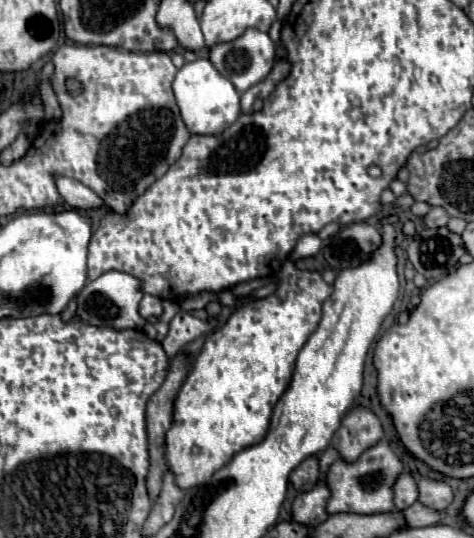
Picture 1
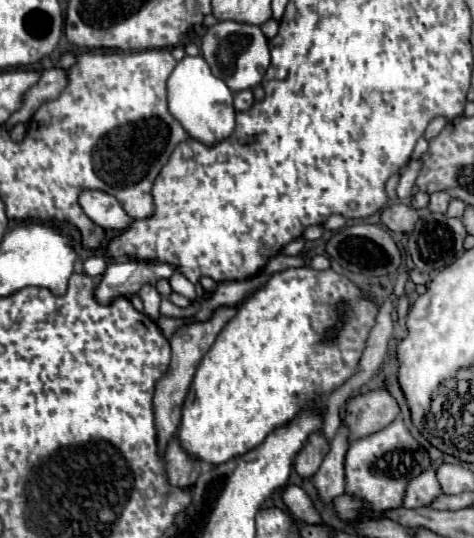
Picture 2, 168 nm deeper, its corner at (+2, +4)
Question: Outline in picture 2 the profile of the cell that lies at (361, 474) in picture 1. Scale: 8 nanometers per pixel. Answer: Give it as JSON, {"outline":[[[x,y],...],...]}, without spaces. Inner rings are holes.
{"outline":[[[397,416],[387,428],[349,444],[345,454],[345,492],[375,512],[393,510],[403,504],[407,482],[419,476],[425,468],[429,468],[427,452],[409,434],[401,416]]]}

